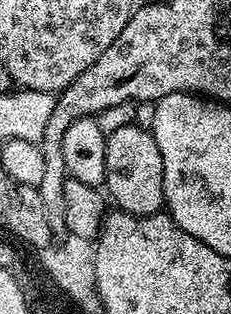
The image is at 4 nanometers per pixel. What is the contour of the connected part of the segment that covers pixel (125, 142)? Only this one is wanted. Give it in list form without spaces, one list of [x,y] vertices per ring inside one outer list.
[[[132,122],[106,136],[106,181],[104,191],[115,199],[117,210],[133,215],[156,215],[163,210],[164,161],[160,157],[160,145],[156,145],[153,130],[139,127]]]

